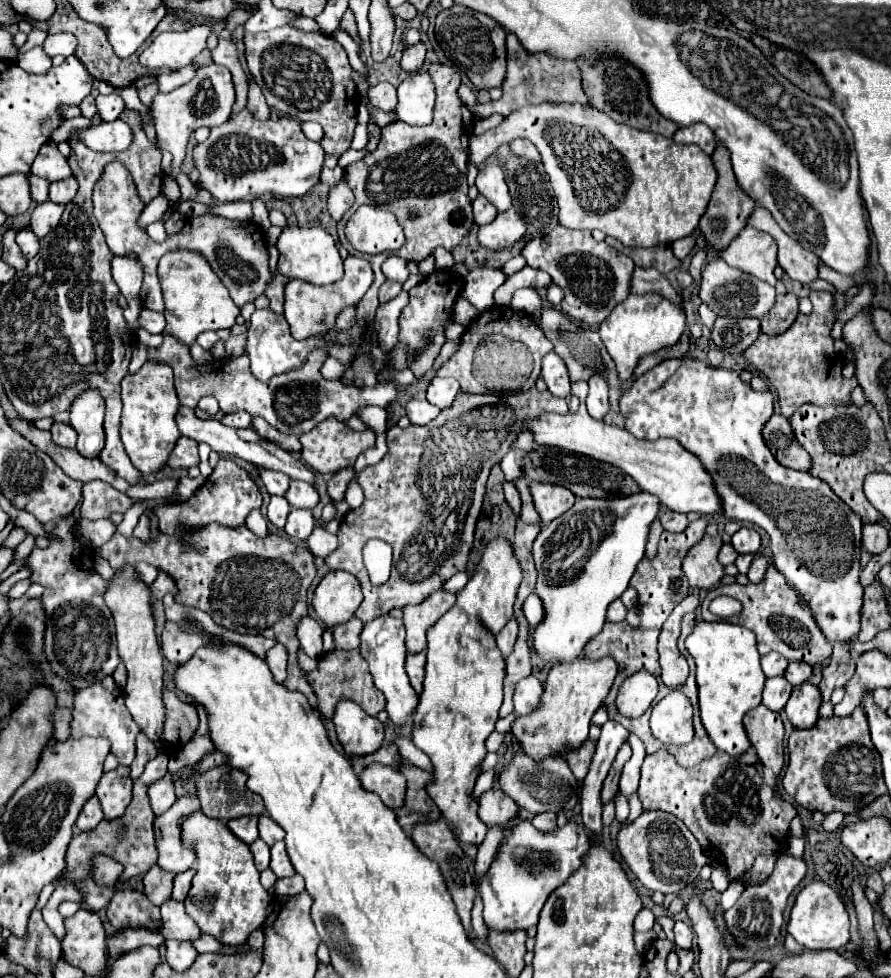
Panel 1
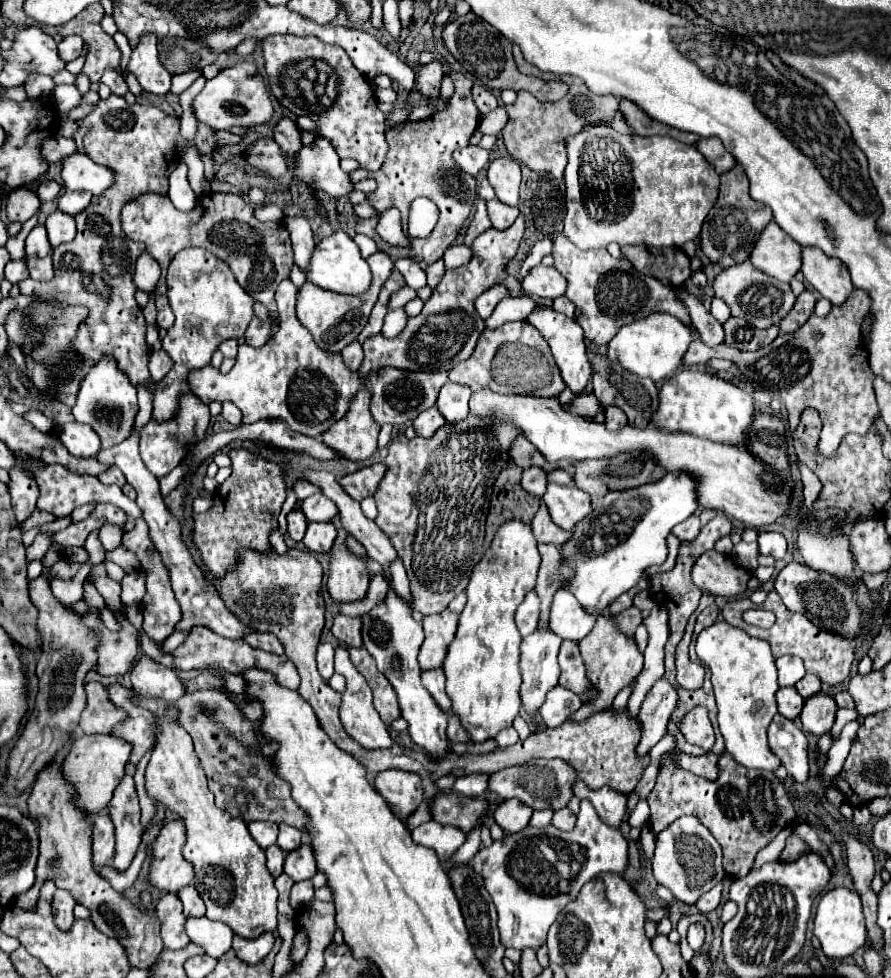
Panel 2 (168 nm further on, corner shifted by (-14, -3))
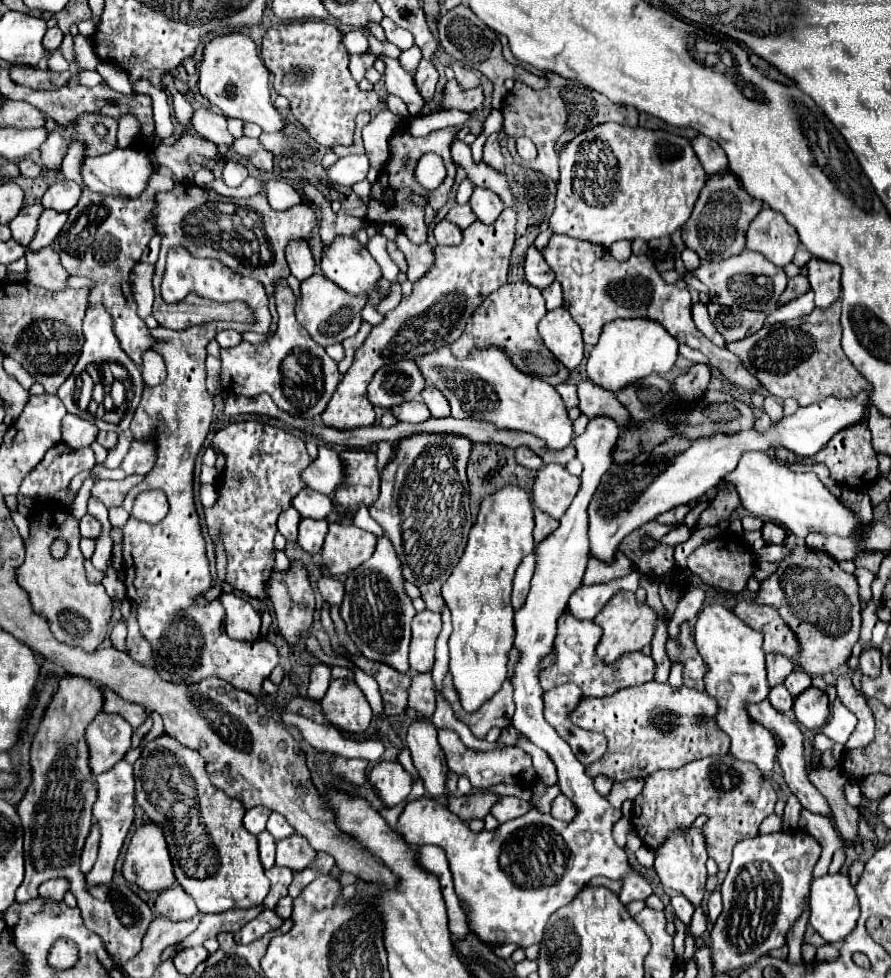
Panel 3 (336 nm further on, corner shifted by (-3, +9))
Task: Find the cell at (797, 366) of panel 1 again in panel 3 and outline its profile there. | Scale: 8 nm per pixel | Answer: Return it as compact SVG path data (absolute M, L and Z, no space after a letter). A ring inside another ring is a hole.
M835 301L829 309L815 307L809 317L795 319L789 325L765 325L747 339L727 343L727 349L735 353L745 363L747 371L759 379L761 387L775 397L793 397L799 401L799 405L811 405L827 397L851 399L859 395L859 391L867 391L869 383L863 379L863 375L859 375L855 365L841 349L839 317L841 301Z

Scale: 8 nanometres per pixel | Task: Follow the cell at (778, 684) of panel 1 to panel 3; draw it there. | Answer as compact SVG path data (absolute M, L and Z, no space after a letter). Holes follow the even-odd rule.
M785 685L771 687L767 699L769 699L771 705L773 705L777 711L781 711L781 713L789 713L791 707L793 707L793 697L791 697L791 693L787 691Z

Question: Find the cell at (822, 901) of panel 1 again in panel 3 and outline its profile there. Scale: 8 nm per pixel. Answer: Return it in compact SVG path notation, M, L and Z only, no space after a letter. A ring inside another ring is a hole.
M835 873L835 875L825 875L819 879L813 879L811 883L811 917L809 917L809 925L827 941L827 943L835 943L835 941L843 941L857 925L859 919L859 901L855 895L855 889L849 883L849 877L843 873Z

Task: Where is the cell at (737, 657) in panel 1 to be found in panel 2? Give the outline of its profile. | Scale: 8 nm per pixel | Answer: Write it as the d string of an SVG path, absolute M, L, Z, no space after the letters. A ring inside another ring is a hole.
M716 621L704 629L696 643L698 657L712 671L712 685L718 703L718 723L726 739L726 751L748 769L776 771L780 759L770 751L766 729L776 715L776 665L770 653L770 643L750 637L746 631L728 625L726 621Z

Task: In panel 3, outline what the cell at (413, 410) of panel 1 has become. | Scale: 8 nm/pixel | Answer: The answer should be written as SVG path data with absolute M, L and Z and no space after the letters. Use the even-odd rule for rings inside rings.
M421 399L407 401L407 403L401 403L397 407L391 407L391 413L399 421L407 421L407 423L423 423L423 421L427 421L431 417L431 413L427 411L427 407L423 407Z

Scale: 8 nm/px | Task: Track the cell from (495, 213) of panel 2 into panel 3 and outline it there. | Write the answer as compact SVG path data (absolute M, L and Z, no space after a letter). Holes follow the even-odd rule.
M475 187L473 195L471 195L471 209L479 221L483 221L485 225L491 225L501 215L505 205L499 199L499 195L495 195L493 191L487 191L483 187Z

